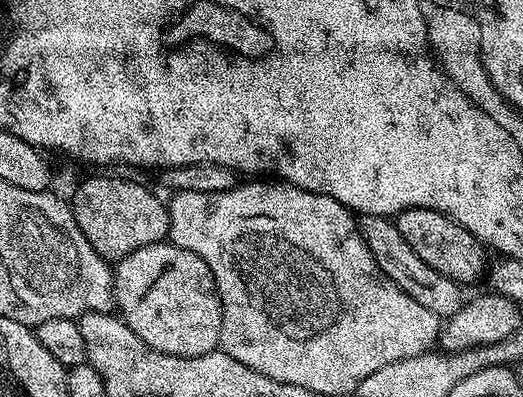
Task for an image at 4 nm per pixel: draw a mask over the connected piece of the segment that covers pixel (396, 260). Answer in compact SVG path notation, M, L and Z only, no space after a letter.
M359 216L356 219L356 228L366 249L370 249L370 257L376 262L378 269L382 269L382 273L386 273L386 277L394 281L394 285L410 293L410 297L414 297L418 305L430 309L430 313L439 315L441 320L447 321L454 313L458 313L460 306L466 302L466 295L460 292L463 291L461 284L454 282L450 277L442 277L438 269L430 269L430 265L426 265L426 261L422 261L422 257L418 257L418 253L410 249L410 245L406 245L402 233L398 233L395 222L389 216Z

